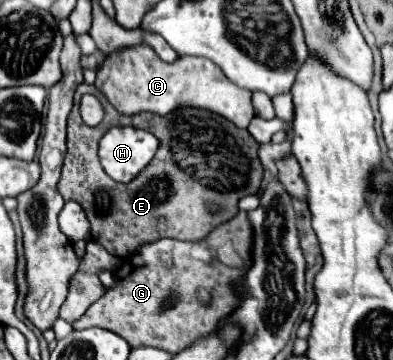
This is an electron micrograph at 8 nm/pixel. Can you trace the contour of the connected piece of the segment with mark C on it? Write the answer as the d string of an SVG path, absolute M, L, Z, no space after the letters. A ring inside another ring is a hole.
M134 45L110 53L104 65L98 69L96 87L106 95L106 99L116 107L116 111L124 115L134 115L140 111L152 111L158 115L166 115L176 107L200 107L210 109L232 121L234 125L248 129L254 109L252 109L252 93L236 87L228 77L214 65L202 57L178 57L174 63L162 61L150 45Z

